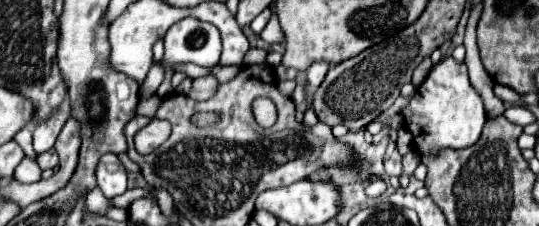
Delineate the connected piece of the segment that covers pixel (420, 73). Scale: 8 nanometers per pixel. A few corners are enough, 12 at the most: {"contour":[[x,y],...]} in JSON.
{"contour":[[426,58],[412,76],[412,84],[418,86],[428,76],[432,62]]}

